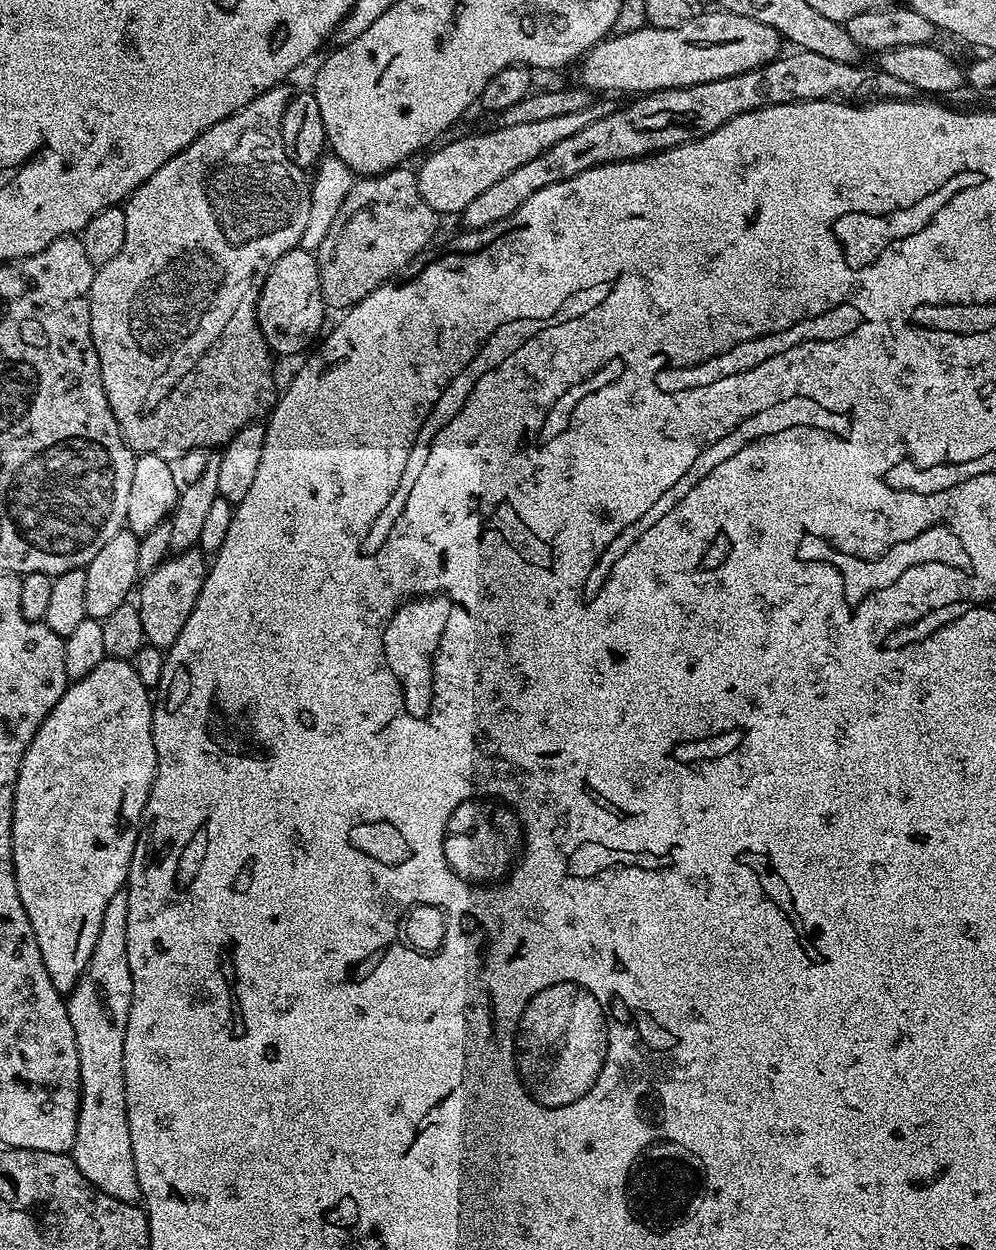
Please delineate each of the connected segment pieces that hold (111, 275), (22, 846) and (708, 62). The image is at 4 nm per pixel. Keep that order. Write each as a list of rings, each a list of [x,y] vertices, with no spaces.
[[[281,82],[274,88],[266,89],[261,96],[255,96],[246,107],[210,126],[192,145],[167,160],[145,184],[139,184],[123,205],[126,242],[122,242],[122,250],[118,250],[116,257],[106,262],[106,266],[93,271],[90,286],[90,334],[98,354],[102,386],[106,390],[110,410],[133,453],[152,452],[171,462],[191,448],[212,450],[215,444],[227,444],[238,430],[259,421],[273,407],[274,393],[277,391],[276,380],[272,377],[274,353],[258,326],[256,303],[272,264],[278,262],[282,254],[299,245],[302,230],[306,230],[306,222],[310,219],[310,198],[314,194],[309,177],[304,177],[307,176],[305,169],[290,162],[282,142],[280,119],[294,95],[293,89],[288,89],[288,86]]]
[[[105,658],[98,666],[94,666],[94,670],[90,670],[90,674],[86,674],[81,680],[69,683],[62,698],[58,698],[54,710],[50,710],[50,714],[34,734],[20,763],[12,807],[12,865],[16,871],[18,898],[22,898],[22,906],[30,918],[30,926],[36,935],[38,950],[46,966],[46,974],[50,974],[50,982],[61,994],[71,993],[73,986],[80,981],[81,974],[86,970],[86,962],[90,962],[90,954],[94,954],[94,942],[98,942],[98,930],[102,930],[102,914],[106,914],[106,902],[110,902],[110,898],[114,898],[114,894],[121,891],[128,882],[134,846],[137,838],[140,837],[140,822],[144,819],[144,804],[148,800],[156,777],[156,751],[152,733],[153,707],[153,697],[149,688],[142,686],[142,678],[138,678],[136,667],[127,660]]]
[[[715,11],[694,14],[674,30],[646,26],[634,34],[609,35],[580,57],[575,69],[579,87],[593,94],[647,94],[665,88],[689,88],[761,68],[781,55],[778,30],[754,22],[754,18],[742,18],[742,14]]]

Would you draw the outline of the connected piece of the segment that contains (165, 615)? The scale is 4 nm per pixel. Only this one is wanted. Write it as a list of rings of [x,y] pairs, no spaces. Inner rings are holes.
[[[189,550],[169,555],[168,559],[139,581],[138,607],[147,643],[158,649],[167,650],[174,646],[174,642],[178,642],[178,634],[182,634],[182,626],[186,626],[186,618],[190,618],[198,602],[198,594],[202,590],[208,570],[205,553]]]

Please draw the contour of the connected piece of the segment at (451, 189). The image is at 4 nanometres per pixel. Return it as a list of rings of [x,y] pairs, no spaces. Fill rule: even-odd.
[[[597,99],[586,110],[578,110],[575,114],[562,114],[558,118],[545,118],[543,122],[522,122],[522,126],[493,127],[492,132],[480,132],[477,136],[464,136],[461,140],[450,141],[449,144],[441,143],[439,145],[441,148],[437,152],[429,151],[427,153],[429,156],[425,158],[424,165],[416,172],[418,190],[422,194],[422,198],[426,198],[426,202],[438,214],[444,214],[444,212],[463,213],[464,208],[470,206],[470,202],[474,202],[474,198],[478,198],[478,194],[482,194],[482,190],[494,186],[494,182],[498,182],[498,178],[506,178],[506,174],[510,174],[510,170],[518,170],[518,166],[526,166],[526,162],[530,162],[530,158],[538,158],[538,154],[550,150],[550,146],[555,146],[558,142],[563,142],[565,138],[578,134],[578,130],[586,130],[586,126],[590,126],[603,116],[612,113],[614,104],[608,100],[611,99]]]

